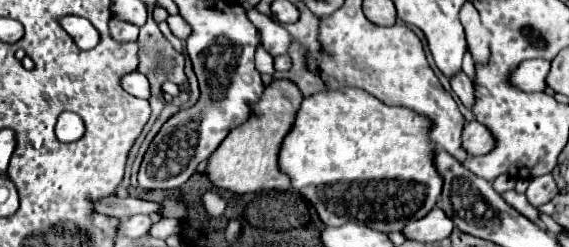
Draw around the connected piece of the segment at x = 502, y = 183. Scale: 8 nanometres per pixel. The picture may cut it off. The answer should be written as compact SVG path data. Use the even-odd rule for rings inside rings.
M499 175L491 185L493 185L493 189L495 189L499 195L503 195L505 191L509 191L509 189L515 187L515 179L513 179L513 177L507 177L507 175Z

